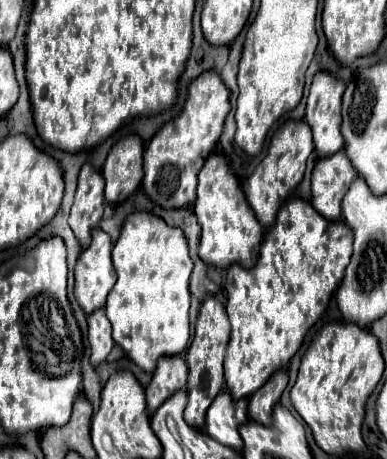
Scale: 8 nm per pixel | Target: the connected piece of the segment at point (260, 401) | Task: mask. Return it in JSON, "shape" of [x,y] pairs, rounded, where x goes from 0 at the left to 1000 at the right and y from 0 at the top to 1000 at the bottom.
{"shape":[[[721,804],[716,813],[700,817],[700,826],[643,865],[643,908],[664,922],[680,926],[700,926],[700,904],[705,904],[705,887],[716,882],[731,847],[742,843],[747,817],[742,808]]]}

